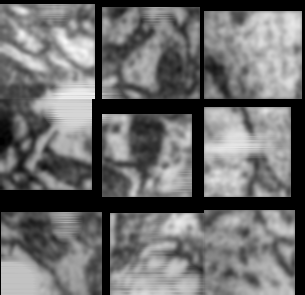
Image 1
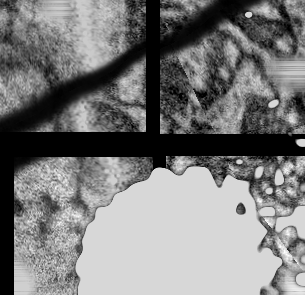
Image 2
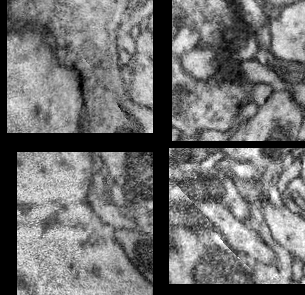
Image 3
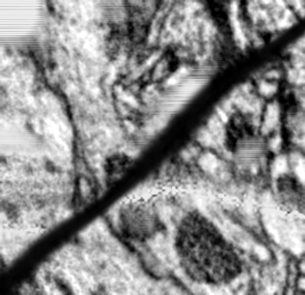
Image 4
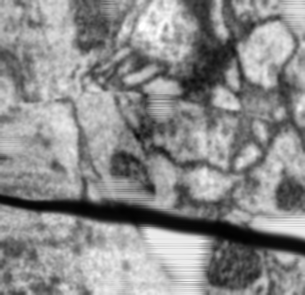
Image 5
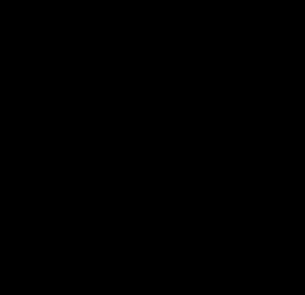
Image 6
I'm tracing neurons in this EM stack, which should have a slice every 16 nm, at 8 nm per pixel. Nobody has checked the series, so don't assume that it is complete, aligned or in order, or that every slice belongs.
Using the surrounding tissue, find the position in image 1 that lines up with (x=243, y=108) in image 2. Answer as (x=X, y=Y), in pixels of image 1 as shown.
(x=158, y=53)

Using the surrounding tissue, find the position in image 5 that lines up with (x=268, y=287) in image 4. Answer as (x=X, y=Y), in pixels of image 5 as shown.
(x=288, y=290)

